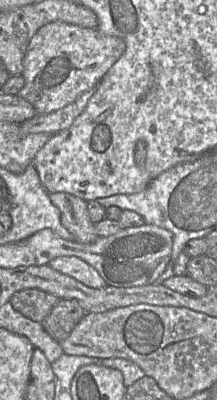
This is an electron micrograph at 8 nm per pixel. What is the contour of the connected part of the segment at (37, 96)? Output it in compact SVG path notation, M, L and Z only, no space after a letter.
M62 21L46 24L32 37L26 50L22 71L25 85L18 95L34 107L36 115L55 112L96 88L125 49L123 39L105 35L97 28Z

